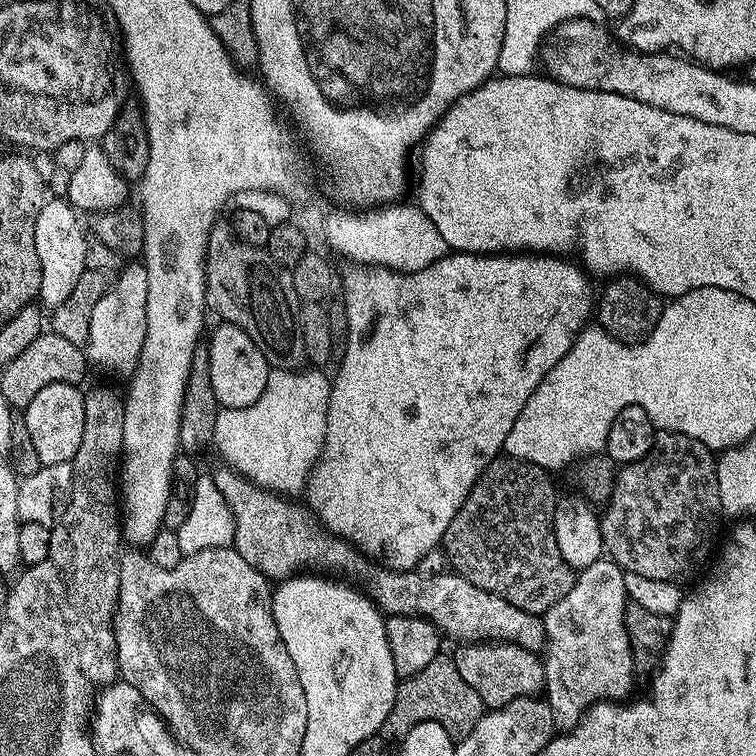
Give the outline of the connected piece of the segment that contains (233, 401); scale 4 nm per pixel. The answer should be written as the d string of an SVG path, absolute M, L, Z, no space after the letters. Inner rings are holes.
M217 323L217 328L207 337L208 361L210 362L210 386L214 386L214 398L220 408L245 408L258 398L262 398L262 390L266 390L266 378L268 377L270 366L254 346L254 338L246 334L233 324Z

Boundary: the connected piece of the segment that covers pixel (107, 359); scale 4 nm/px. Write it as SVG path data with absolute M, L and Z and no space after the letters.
M125 263L113 279L112 287L102 294L98 306L94 306L94 314L90 314L90 338L86 355L95 367L97 364L104 372L117 372L123 378L128 378L140 362L142 346L146 342L147 281L143 263Z

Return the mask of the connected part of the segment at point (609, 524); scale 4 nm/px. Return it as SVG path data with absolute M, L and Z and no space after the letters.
M676 436L674 442L676 445L673 448L665 450L664 460L645 458L623 465L617 471L612 498L600 516L600 529L604 539L604 552L615 560L625 573L633 572L642 578L680 582L683 581L683 576L692 576L704 563L709 563L722 509L716 477L718 460L713 449L689 436Z

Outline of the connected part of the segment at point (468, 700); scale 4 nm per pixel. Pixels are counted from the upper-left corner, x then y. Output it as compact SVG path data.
M441 654L434 658L434 662L430 662L430 666L426 666L426 670L418 670L418 674L399 681L394 706L390 706L390 714L382 732L389 741L399 742L406 734L410 734L410 730L414 730L414 726L418 726L418 722L438 722L453 738L459 738L474 730L476 723L484 717L485 711L482 698L478 698L478 690L474 690L474 686L468 685L462 674L458 674L455 659L451 655Z

